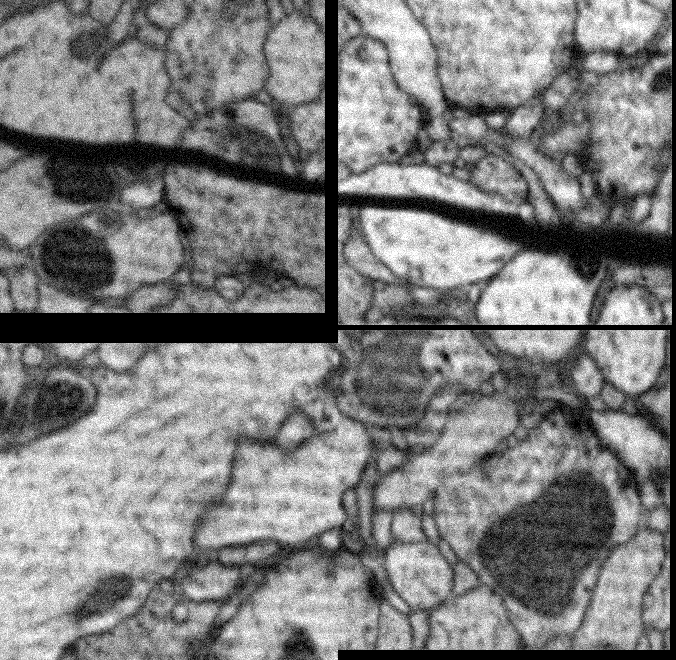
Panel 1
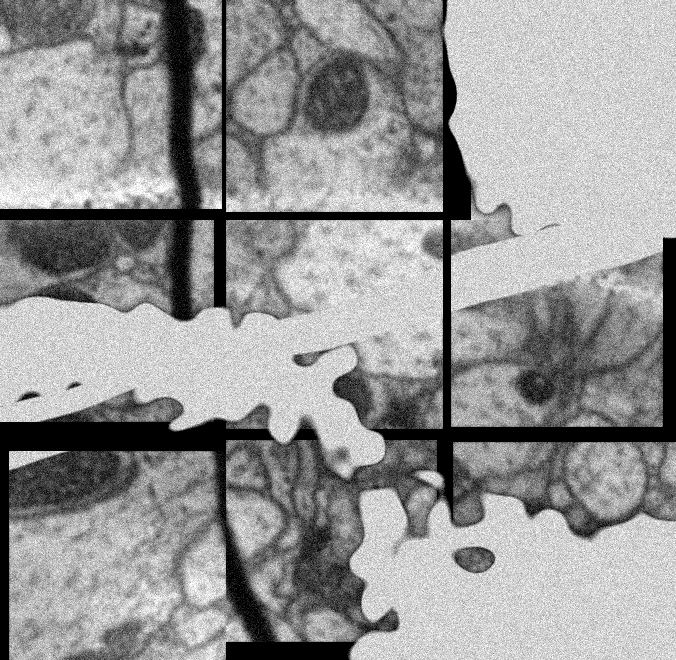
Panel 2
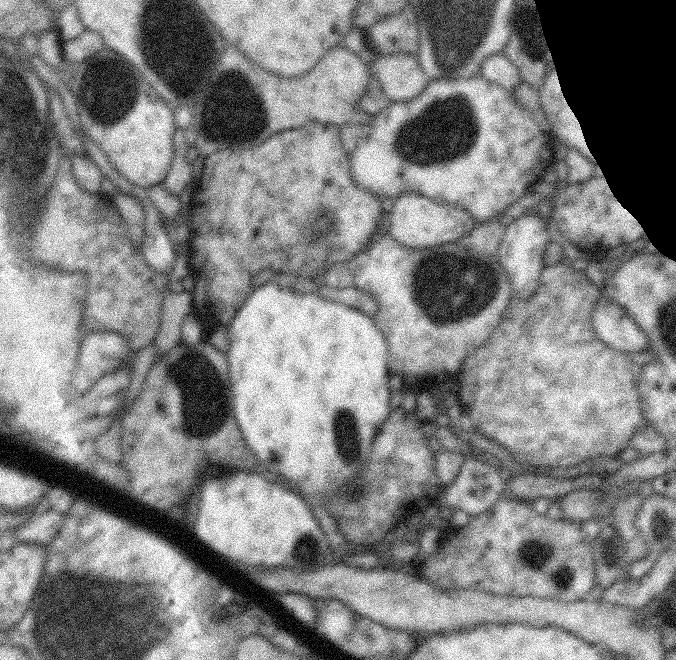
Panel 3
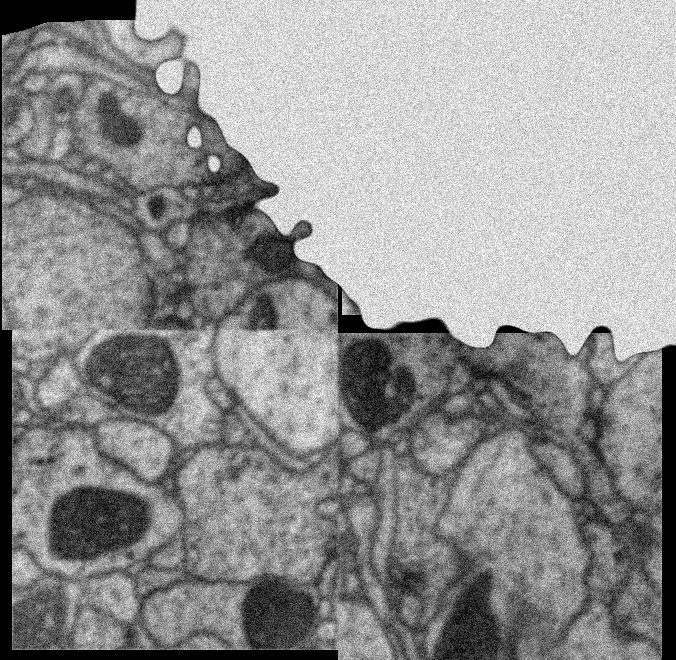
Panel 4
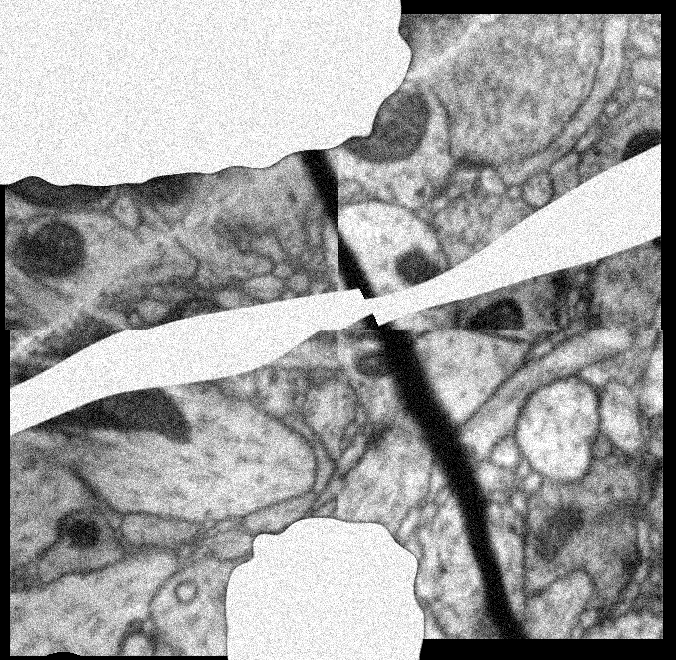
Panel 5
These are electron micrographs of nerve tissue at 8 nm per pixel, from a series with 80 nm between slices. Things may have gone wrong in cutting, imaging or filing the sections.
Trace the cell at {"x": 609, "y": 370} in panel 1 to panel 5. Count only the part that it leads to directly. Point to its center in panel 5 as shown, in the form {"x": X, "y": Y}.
{"x": 558, "y": 432}

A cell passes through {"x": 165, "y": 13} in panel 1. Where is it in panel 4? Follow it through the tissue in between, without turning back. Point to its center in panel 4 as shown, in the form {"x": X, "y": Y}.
{"x": 115, "y": 591}

